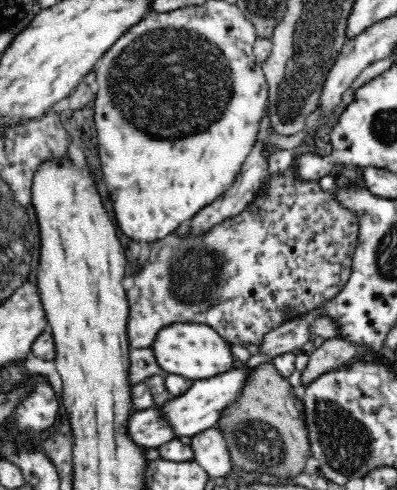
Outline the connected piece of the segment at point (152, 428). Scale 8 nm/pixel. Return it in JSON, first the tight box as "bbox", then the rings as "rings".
{"bbox":[127,405,175,449],"rings":[[[157,405],[131,413],[127,421],[127,432],[133,438],[133,442],[137,442],[137,446],[141,445],[146,449],[158,449],[175,438],[173,428],[169,426],[167,418],[161,414]]]}

